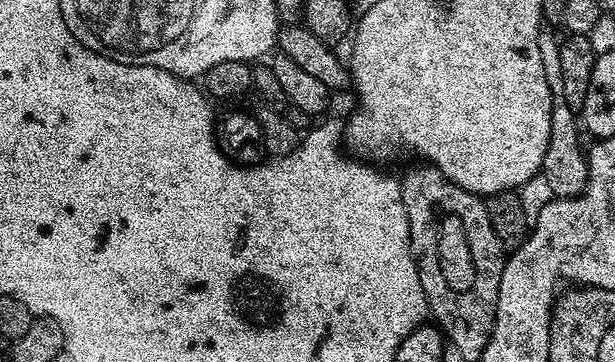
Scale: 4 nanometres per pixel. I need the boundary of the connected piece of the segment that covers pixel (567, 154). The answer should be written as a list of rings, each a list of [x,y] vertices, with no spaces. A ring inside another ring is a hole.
[[[548,31],[541,32],[538,51],[542,51],[542,71],[546,71],[546,83],[552,92],[552,114],[550,115],[550,139],[544,156],[542,176],[550,183],[553,198],[576,197],[588,187],[588,163],[585,150],[580,150],[580,133],[577,114],[570,111],[566,95],[562,91],[562,66],[558,59],[560,41],[552,38]],[[576,125],[577,129],[576,130]]]

